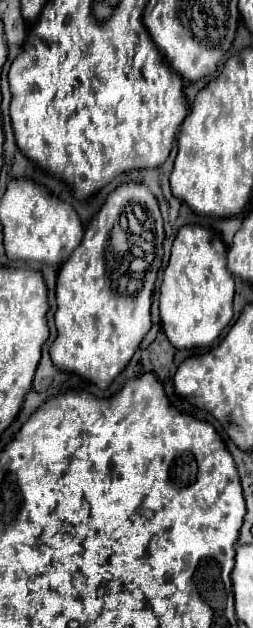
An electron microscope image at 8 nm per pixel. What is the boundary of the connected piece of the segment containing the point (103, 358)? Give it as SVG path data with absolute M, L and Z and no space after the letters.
M128 182L118 186L114 192L108 194L100 212L92 218L86 226L84 238L80 246L72 252L68 262L58 270L56 282L56 330L58 336L50 346L52 364L70 374L78 374L94 382L98 388L108 388L114 378L126 368L132 354L148 334L152 326L150 306L154 294L154 282L158 270L162 266L162 242L164 242L164 228L162 216L156 198L152 192L136 182Z

